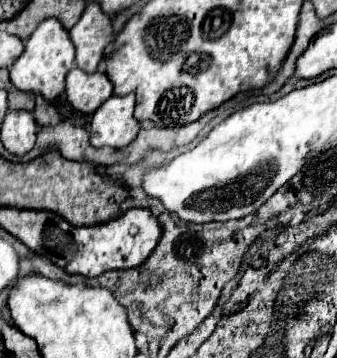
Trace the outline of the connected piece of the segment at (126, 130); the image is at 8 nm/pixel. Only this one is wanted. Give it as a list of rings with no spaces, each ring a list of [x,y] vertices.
[[[111,95],[91,119],[91,145],[93,147],[115,147],[129,145],[139,133],[139,121],[133,117],[135,95],[125,97]]]

